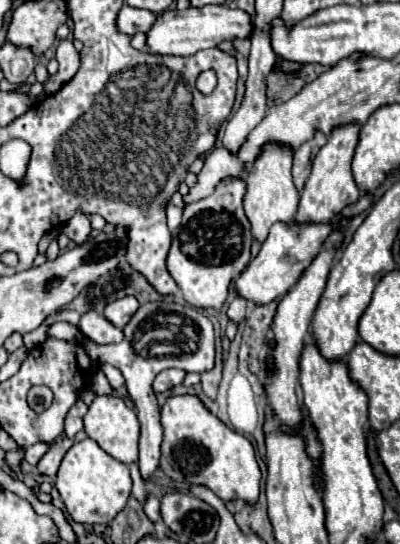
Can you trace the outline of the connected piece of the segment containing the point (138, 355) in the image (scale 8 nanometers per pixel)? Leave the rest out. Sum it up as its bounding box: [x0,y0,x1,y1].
[84,302,214,482]

